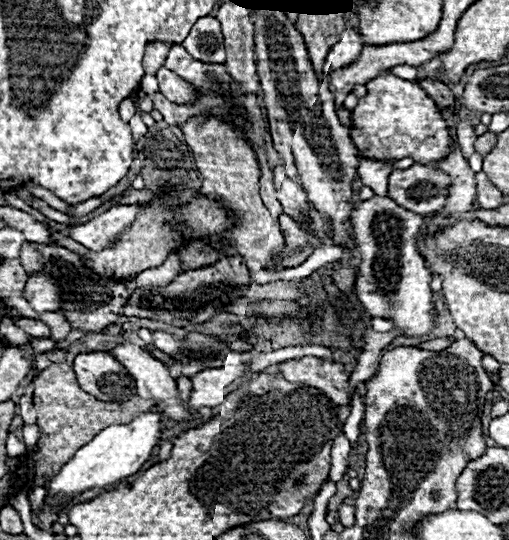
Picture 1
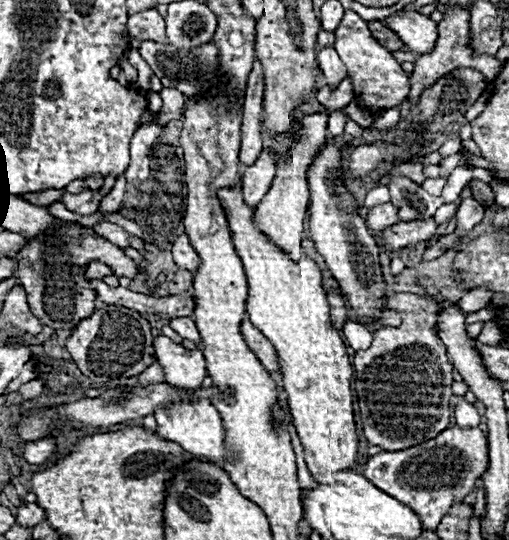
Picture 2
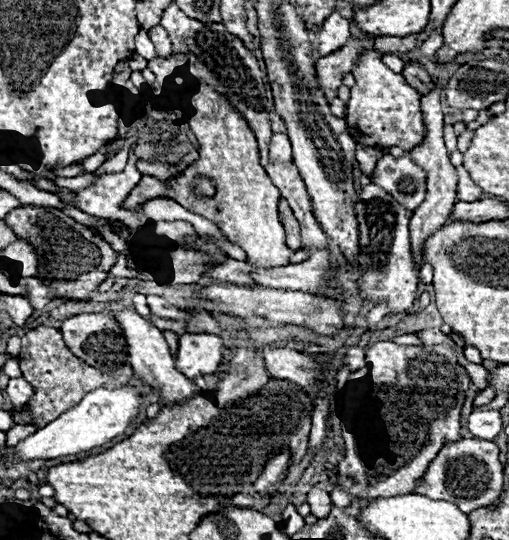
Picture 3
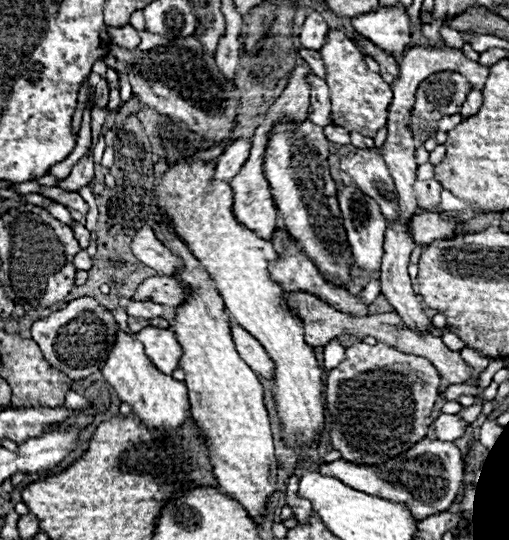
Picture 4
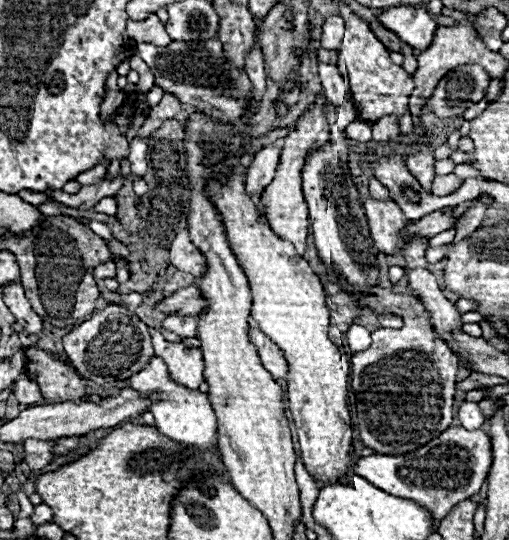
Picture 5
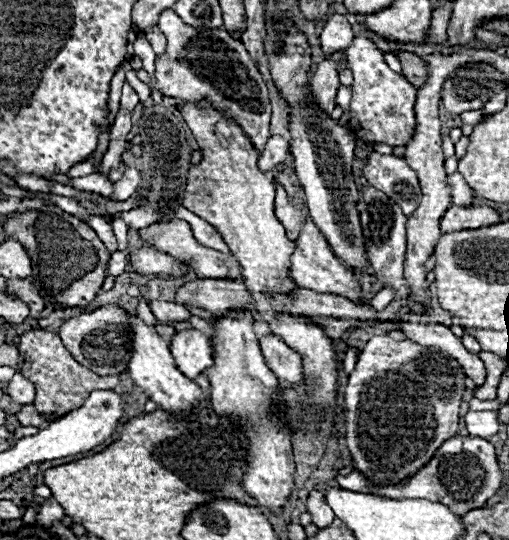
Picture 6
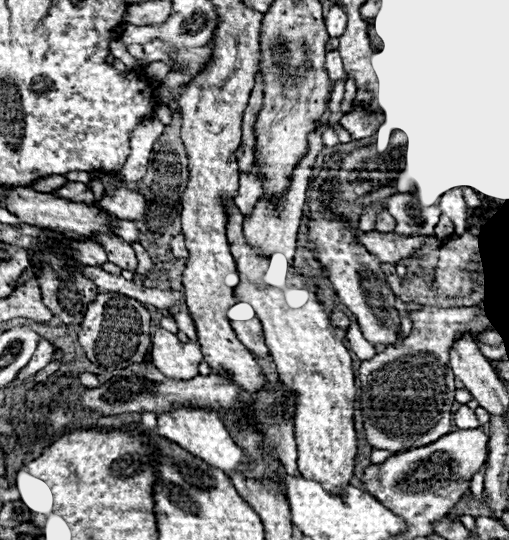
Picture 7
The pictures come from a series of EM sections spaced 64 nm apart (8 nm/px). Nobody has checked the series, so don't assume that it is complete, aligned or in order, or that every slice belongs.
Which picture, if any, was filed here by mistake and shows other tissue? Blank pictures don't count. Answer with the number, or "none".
none

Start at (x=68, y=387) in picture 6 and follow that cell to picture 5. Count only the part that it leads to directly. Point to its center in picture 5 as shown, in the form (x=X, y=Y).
(x=59, y=382)

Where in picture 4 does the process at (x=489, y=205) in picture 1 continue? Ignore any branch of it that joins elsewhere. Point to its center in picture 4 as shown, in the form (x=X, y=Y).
(x=428, y=194)

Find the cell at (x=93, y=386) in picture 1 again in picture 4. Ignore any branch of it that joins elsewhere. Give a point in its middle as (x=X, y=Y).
(x=80, y=339)

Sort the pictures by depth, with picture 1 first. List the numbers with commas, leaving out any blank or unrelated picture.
1, 3, 6, 4, 5, 2, 7

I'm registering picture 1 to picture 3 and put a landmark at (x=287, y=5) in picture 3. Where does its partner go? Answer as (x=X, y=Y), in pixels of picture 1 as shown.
(x=290, y=37)

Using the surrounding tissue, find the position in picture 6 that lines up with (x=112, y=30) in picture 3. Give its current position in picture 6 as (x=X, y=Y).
(x=110, y=33)

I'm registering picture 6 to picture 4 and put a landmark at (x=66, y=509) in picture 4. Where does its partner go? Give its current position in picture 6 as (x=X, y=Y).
(x=85, y=494)

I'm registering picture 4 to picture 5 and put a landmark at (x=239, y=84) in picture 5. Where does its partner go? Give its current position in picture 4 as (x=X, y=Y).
(x=209, y=84)

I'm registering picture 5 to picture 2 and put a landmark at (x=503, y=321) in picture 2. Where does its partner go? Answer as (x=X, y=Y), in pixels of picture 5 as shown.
(x=504, y=321)

